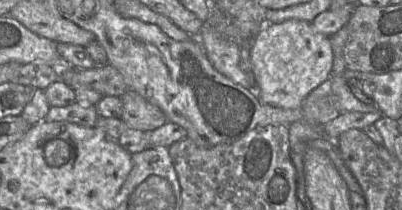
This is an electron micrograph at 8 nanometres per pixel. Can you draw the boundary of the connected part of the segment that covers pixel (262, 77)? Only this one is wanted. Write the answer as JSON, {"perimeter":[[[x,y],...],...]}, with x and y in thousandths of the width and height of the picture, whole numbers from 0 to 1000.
{"perimeter":[[[721,90],[659,119],[622,233],[622,343],[634,438],[664,500],[706,519],[744,519],[759,467],[821,367],[828,243],[821,171],[791,152],[776,119]]]}

